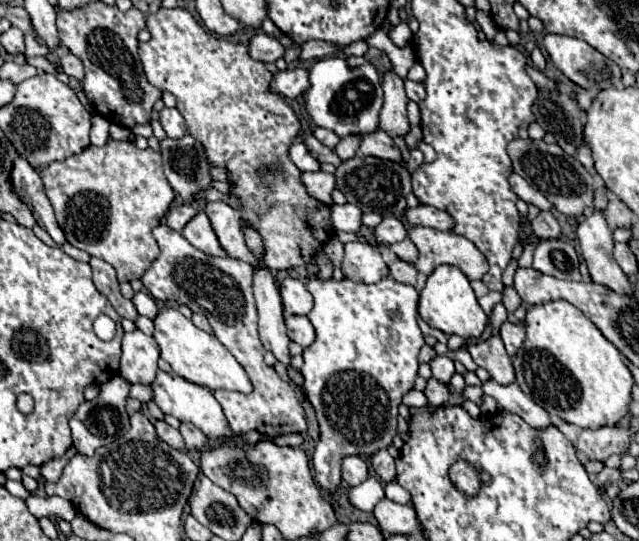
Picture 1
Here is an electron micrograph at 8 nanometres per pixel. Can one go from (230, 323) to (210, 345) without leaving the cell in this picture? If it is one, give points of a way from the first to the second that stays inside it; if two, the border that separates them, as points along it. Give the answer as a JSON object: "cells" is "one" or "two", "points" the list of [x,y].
{"cells":"two","points":[[212,333],[233,354],[233,357],[237,359],[241,367],[245,369],[253,384],[253,392],[251,394],[222,389],[213,392]]}

